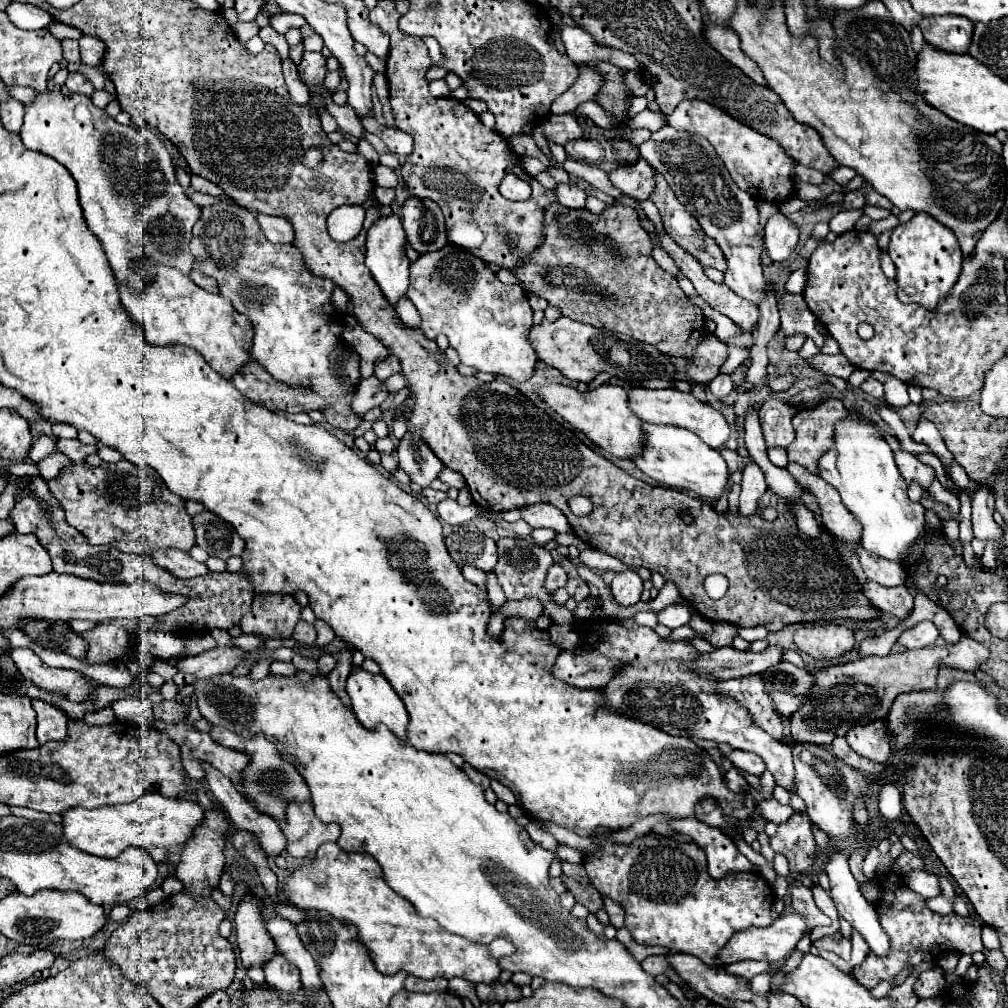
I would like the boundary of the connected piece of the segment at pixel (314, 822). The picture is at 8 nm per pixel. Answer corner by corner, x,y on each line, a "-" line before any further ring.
310,802
288,804
286,820
280,822
280,828
288,840
288,854
296,858
314,858
320,844
336,842
340,836
340,826
318,820

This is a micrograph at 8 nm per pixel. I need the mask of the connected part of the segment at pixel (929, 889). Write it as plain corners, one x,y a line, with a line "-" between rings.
912,870
912,872
904,874
904,882
910,890
918,892
924,898
934,898
940,892
938,878
928,870

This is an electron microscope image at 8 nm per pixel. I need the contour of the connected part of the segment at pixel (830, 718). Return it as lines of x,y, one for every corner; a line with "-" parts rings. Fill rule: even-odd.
962,634
960,642
944,644
922,650
904,650
888,656
866,656
854,662
830,666
830,668
810,668
814,676
814,686
806,692
804,704
788,718
790,736
796,744
818,744
828,746
832,738
844,736
854,724
866,724
880,720
888,714
892,700
912,688
932,688
940,668
954,668
962,672
978,672
980,666
990,658
988,646
976,642
974,638

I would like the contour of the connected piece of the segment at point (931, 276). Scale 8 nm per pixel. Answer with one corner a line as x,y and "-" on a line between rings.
916,212
910,222
892,230
888,254
896,264
898,298
906,304
914,302
928,310
934,310
938,302
952,290
962,270
962,250
954,232
924,212

